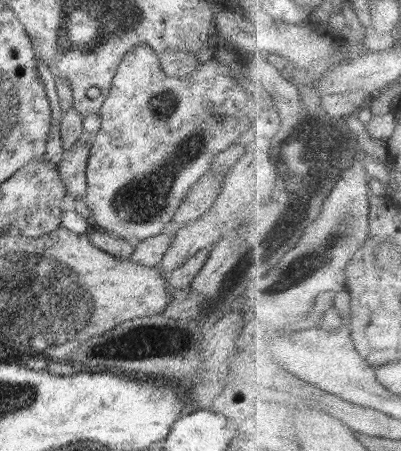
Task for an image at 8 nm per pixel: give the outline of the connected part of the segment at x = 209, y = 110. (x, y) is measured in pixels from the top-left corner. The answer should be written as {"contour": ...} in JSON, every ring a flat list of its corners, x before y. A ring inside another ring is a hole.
{"contour":[[135,45,121,60,115,77,112,82,112,87,107,98,103,102,99,115,101,116,101,127,95,135,92,136,89,159,87,159,87,167,85,171,85,177,87,182,87,192,84,195,84,201,87,207,90,209,90,218,95,229,111,233,116,238,123,238,129,244,137,247,141,241,149,238,156,237,157,235,167,231,170,225,171,218,173,217,177,207,181,205,181,201,185,199,187,191,192,187,193,183,197,183,203,174,212,165,213,159,217,160,217,153,221,153,223,150,227,150,227,147,231,143,237,142,240,136,237,133,237,107,235,107,235,97,237,93,243,91,243,87,237,85,237,77,235,69,239,60,238,54,230,61,224,61,221,58,215,59,204,58,201,59,197,68,189,74,189,76,168,76,161,67,156,53,152,51,151,46]]}

